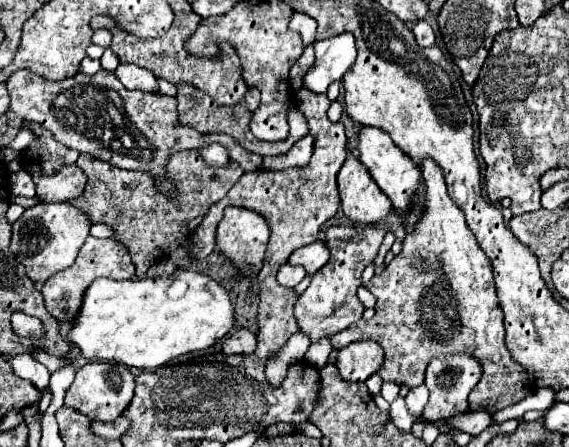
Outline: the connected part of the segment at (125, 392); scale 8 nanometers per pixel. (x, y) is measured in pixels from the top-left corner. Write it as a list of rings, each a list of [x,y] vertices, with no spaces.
[[[88,362],[76,372],[76,380],[66,392],[64,406],[76,408],[80,414],[100,420],[100,422],[114,422],[122,410],[130,404],[134,396],[134,376],[122,364],[108,364],[108,362]]]

